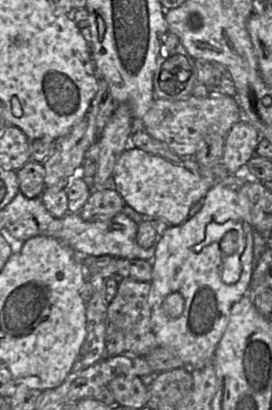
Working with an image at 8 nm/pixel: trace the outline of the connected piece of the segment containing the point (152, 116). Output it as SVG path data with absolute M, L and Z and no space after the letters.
M222 94L215 98L191 96L177 101L155 98L141 122L146 133L166 143L175 154L182 158L194 158L206 134L215 133L225 138L231 127L240 120L240 109L235 99Z

